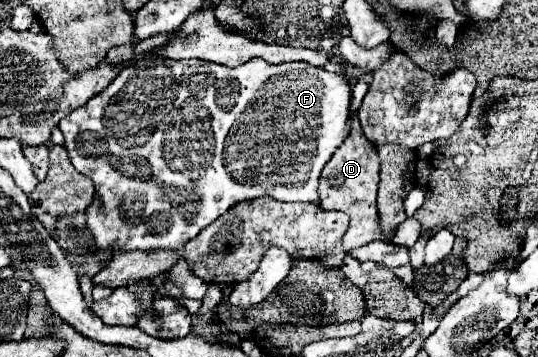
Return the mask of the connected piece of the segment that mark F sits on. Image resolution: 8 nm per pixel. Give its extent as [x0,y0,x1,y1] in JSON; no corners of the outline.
[59,54,351,266]

